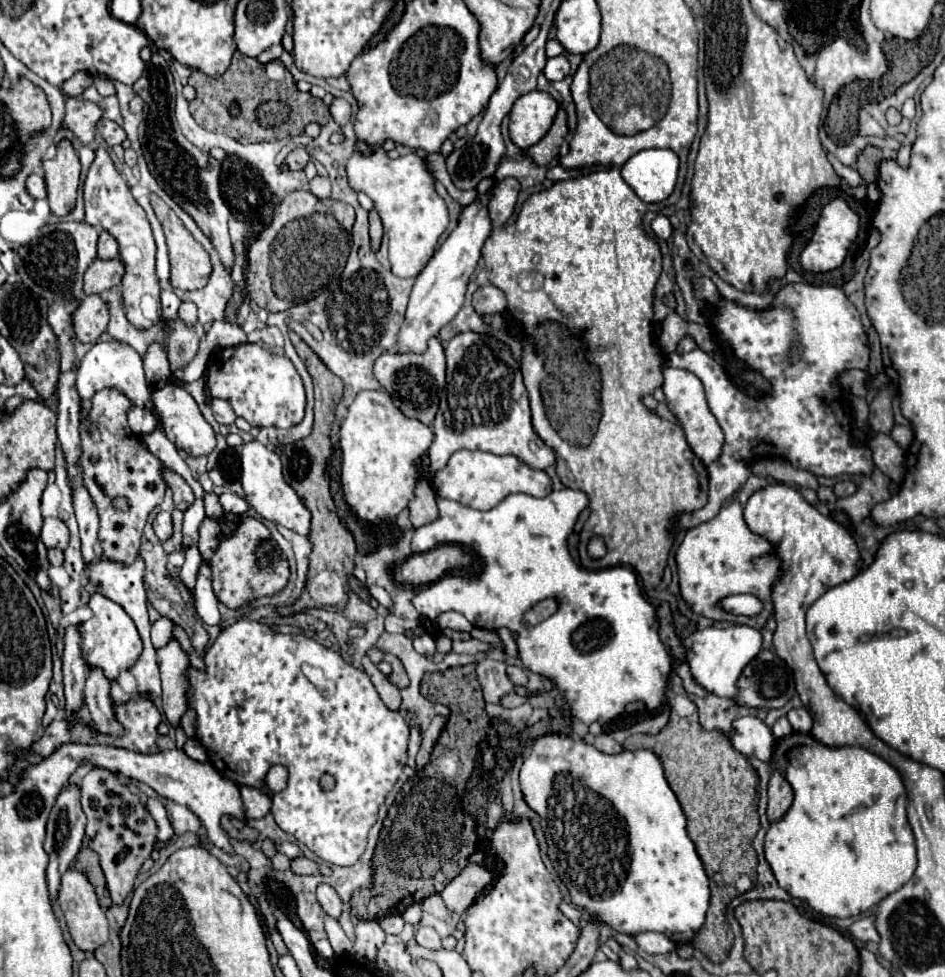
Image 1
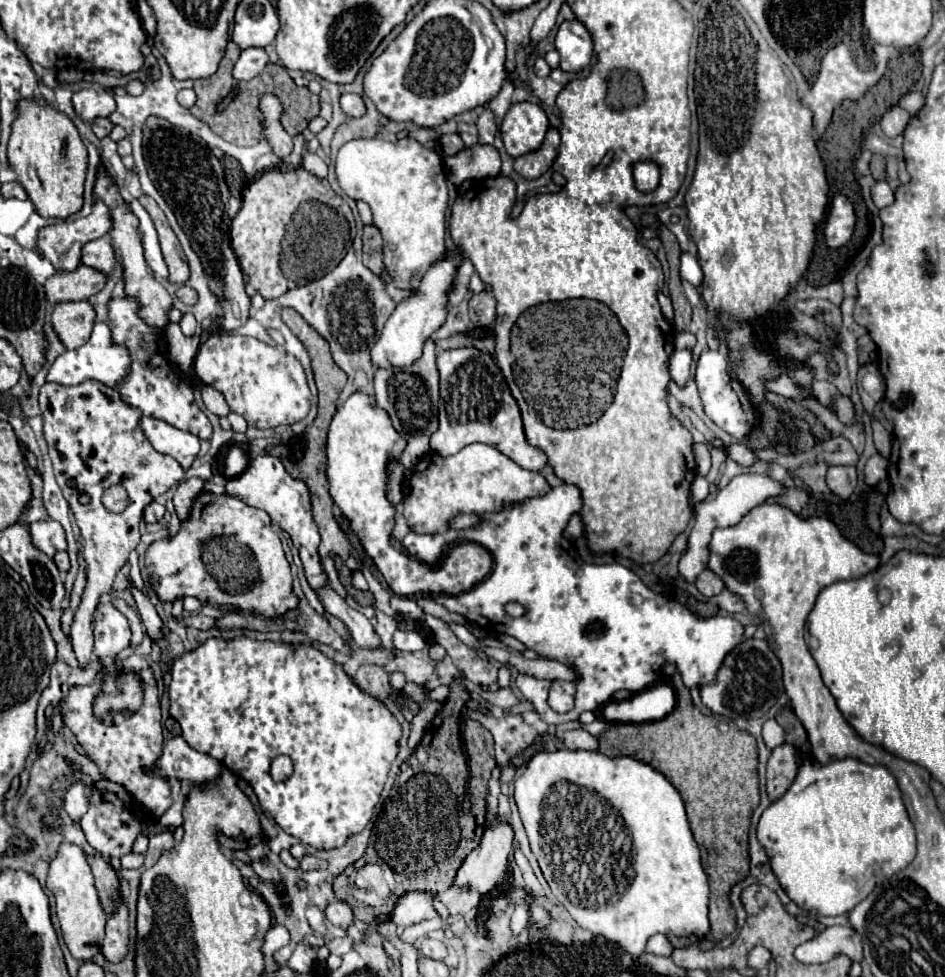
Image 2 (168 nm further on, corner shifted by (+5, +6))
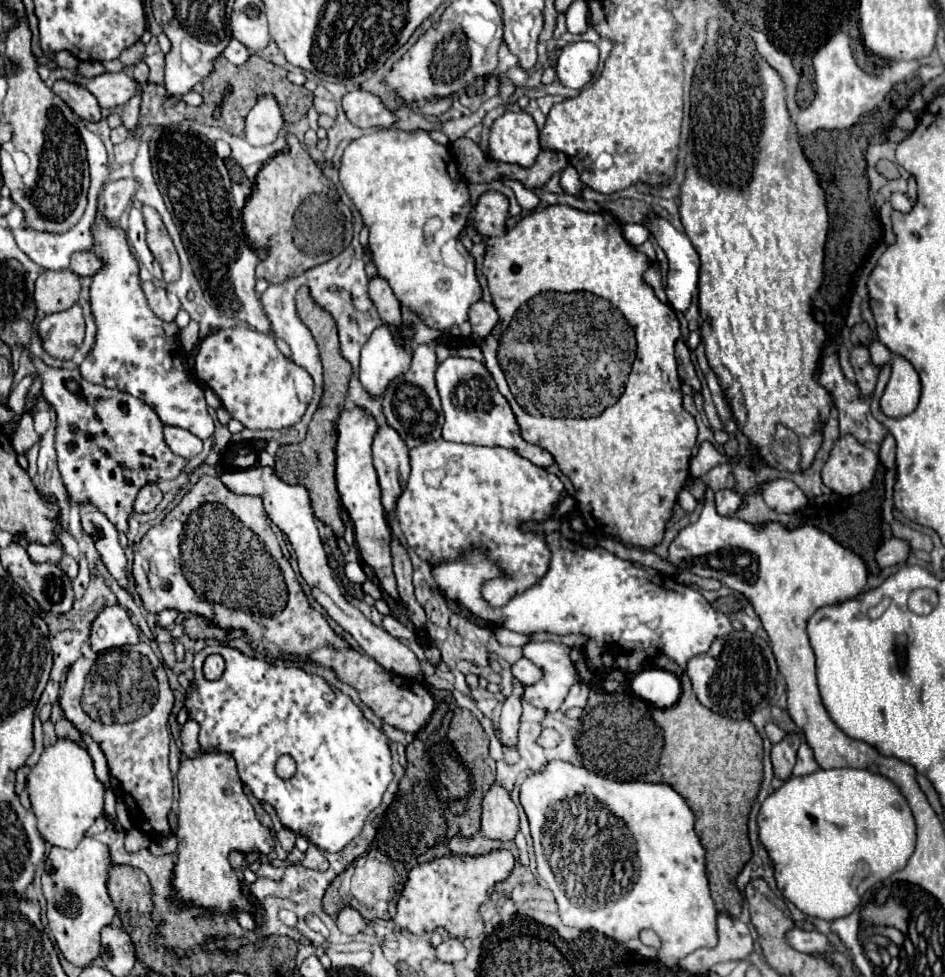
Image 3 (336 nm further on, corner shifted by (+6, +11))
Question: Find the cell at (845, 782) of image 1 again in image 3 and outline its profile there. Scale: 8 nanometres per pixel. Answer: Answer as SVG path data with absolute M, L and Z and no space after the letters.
M833 768L789 778L761 804L757 824L759 840L775 866L777 888L803 914L829 922L849 916L861 896L879 880L903 870L915 850L915 822L905 798L891 780L869 770Z

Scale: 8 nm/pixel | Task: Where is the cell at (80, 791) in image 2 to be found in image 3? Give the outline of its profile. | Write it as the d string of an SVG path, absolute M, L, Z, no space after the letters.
M57 738L53 746L45 746L39 762L31 766L27 774L25 788L37 816L39 834L51 846L75 848L93 822L105 812L105 784L95 776L93 758L83 746L67 738Z

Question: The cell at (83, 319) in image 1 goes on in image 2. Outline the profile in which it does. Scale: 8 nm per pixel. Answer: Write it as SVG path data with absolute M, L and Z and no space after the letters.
M88 301L56 303L52 311L52 325L66 349L76 349L84 345L92 333L94 321L96 311Z

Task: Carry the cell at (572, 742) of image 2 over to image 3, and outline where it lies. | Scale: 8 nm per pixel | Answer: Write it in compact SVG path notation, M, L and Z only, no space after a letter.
M543 728L539 738L537 738L537 744L543 746L543 748L553 748L557 746L561 741L561 736L555 730L549 730L549 728Z

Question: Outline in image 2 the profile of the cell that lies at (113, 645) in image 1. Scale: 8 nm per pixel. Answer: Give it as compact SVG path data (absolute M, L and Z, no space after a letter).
M100 601L98 611L102 617L94 621L94 653L100 659L116 657L130 645L128 619L110 601Z

